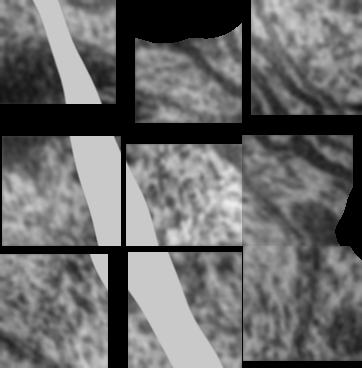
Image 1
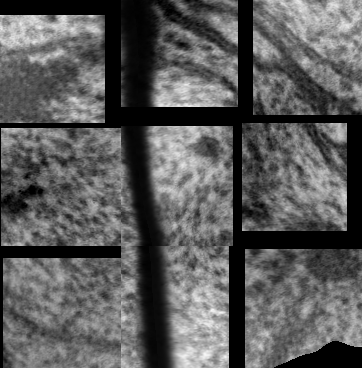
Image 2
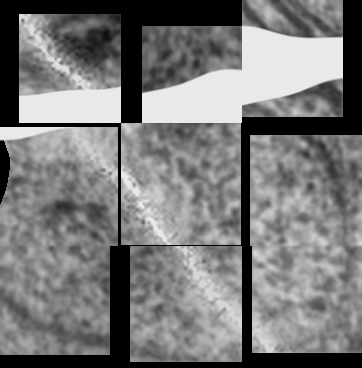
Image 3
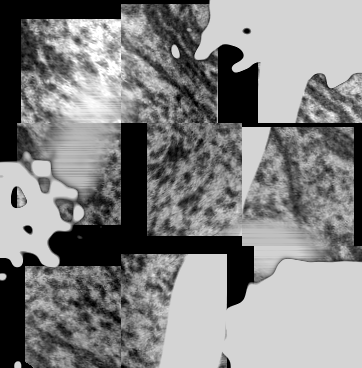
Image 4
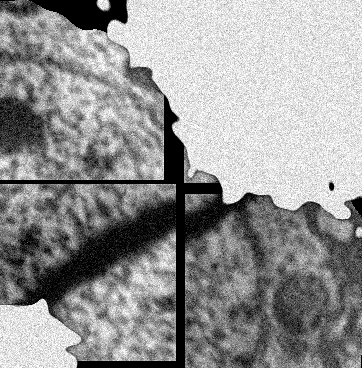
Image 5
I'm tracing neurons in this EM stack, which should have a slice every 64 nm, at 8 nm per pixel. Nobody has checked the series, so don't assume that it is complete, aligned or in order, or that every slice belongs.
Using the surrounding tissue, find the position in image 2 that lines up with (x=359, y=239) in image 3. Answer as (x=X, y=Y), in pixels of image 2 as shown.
(x=281, y=200)

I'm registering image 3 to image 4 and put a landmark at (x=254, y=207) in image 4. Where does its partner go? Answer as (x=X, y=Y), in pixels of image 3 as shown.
(x=313, y=217)

